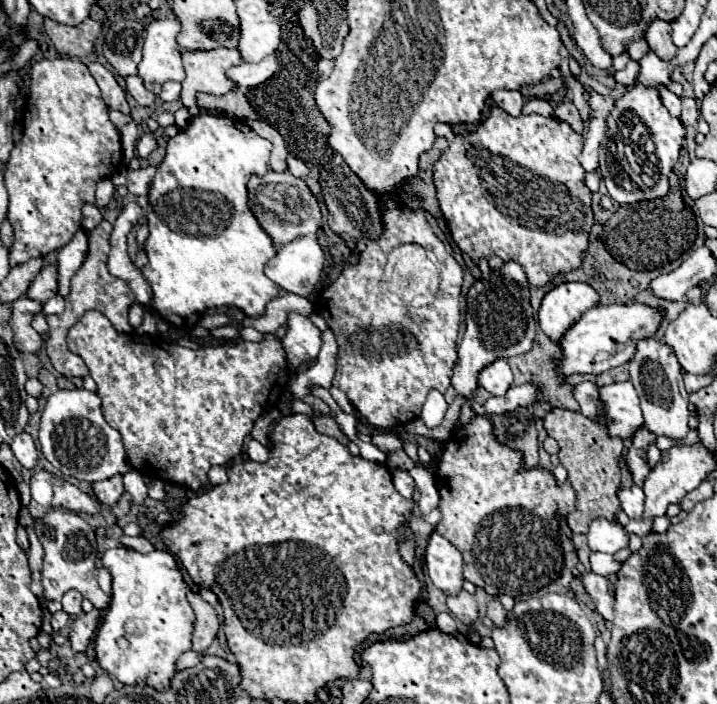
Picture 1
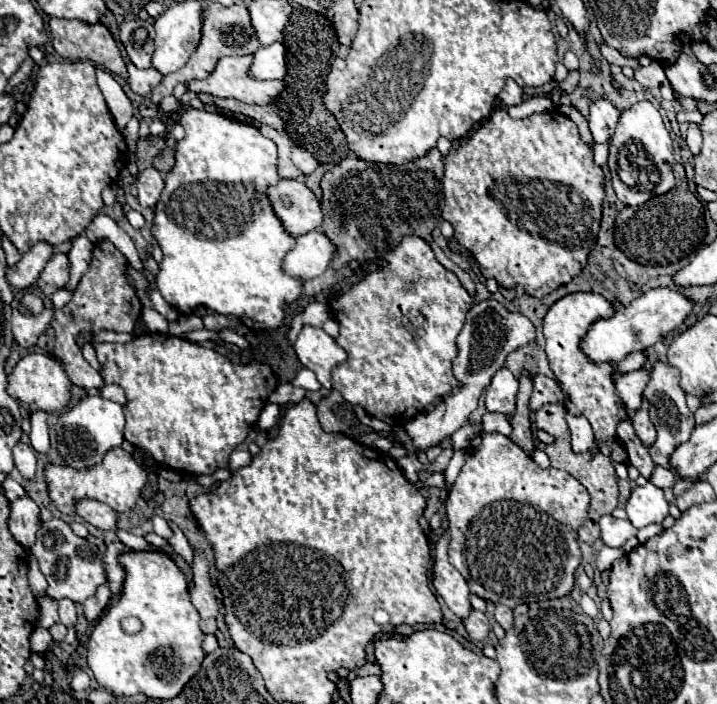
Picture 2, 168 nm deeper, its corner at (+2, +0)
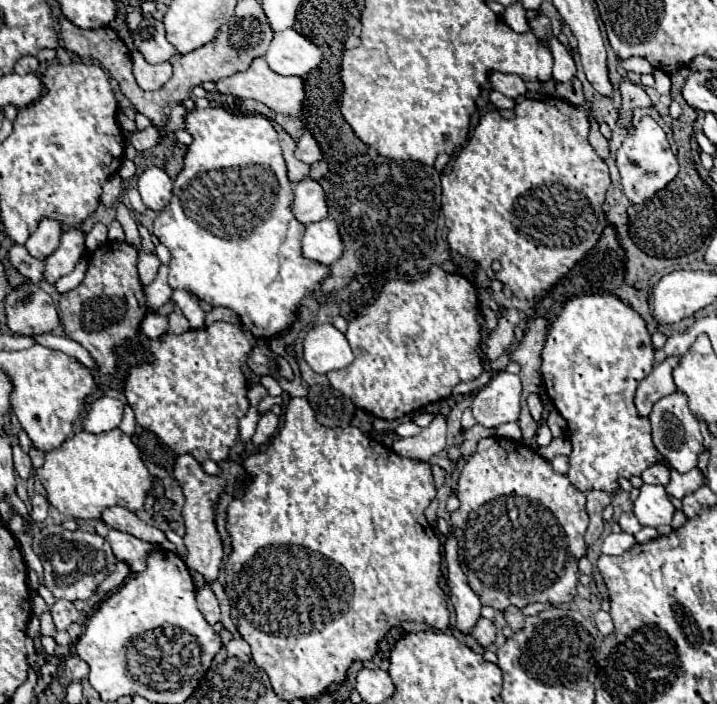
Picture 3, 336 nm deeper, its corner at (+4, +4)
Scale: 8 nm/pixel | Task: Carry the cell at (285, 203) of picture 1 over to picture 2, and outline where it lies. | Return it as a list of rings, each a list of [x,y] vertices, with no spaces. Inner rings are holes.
[[[281,180],[269,188],[269,200],[291,236],[301,236],[323,222],[323,212],[317,196],[303,180]]]

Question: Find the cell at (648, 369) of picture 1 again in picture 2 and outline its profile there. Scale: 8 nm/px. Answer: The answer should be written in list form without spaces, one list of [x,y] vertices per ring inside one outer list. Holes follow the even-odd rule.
[[[659,360],[653,362],[651,368],[653,368],[653,374],[651,374],[647,388],[643,390],[643,396],[649,400],[649,416],[657,430],[657,438],[651,444],[649,452],[651,452],[651,458],[655,464],[671,470],[671,466],[667,466],[667,458],[671,456],[671,450],[675,450],[675,446],[689,440],[691,430],[695,428],[695,416],[685,404],[685,392],[679,386],[679,372],[673,366],[669,366],[667,362],[659,362]]]

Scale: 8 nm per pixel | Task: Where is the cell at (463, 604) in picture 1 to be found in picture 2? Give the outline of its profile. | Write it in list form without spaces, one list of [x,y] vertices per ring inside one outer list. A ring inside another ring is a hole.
[[[471,610],[469,618],[463,620],[463,626],[469,632],[471,640],[475,640],[475,642],[487,642],[487,636],[489,636],[491,626],[489,626],[489,620],[487,620],[487,616],[483,612]]]

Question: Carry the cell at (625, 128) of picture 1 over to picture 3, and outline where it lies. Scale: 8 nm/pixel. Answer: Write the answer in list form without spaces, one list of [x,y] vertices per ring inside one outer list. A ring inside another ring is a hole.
[[[643,116],[639,124],[629,132],[621,148],[617,150],[615,160],[617,160],[617,170],[621,174],[623,192],[633,204],[641,204],[643,200],[651,198],[657,190],[663,190],[677,176],[679,170],[677,158],[669,148],[667,134],[651,116]]]

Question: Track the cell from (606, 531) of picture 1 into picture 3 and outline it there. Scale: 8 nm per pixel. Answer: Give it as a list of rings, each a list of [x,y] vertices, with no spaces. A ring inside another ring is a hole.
[[[623,512],[621,516],[619,516],[619,526],[621,526],[621,530],[623,532],[627,532],[627,534],[637,534],[639,530],[641,530],[641,524],[637,522],[637,518],[633,516],[633,512]]]

